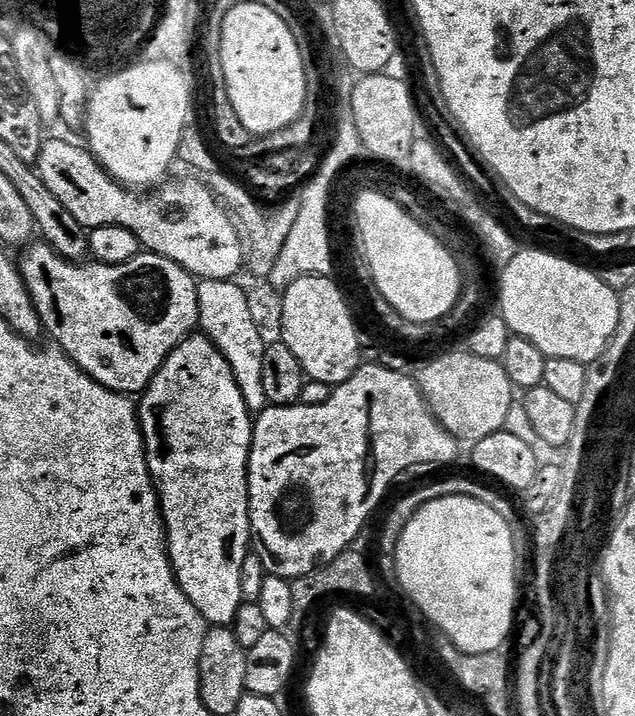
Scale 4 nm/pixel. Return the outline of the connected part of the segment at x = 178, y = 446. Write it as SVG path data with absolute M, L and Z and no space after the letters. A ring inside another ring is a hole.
M193 334L166 358L166 362L158 370L158 374L150 381L138 400L138 415L140 426L144 433L144 444L148 453L148 469L156 482L156 490L160 498L160 512L164 515L164 526L168 529L168 557L172 559L172 568L176 571L176 580L182 590L190 598L204 619L212 626L228 626L235 620L240 605L245 603L242 590L242 562L250 554L248 543L253 543L252 519L248 505L248 459L252 449L252 434L254 431L254 416L248 410L248 397L242 394L236 374L226 362L226 358L216 348L216 345L203 334Z

